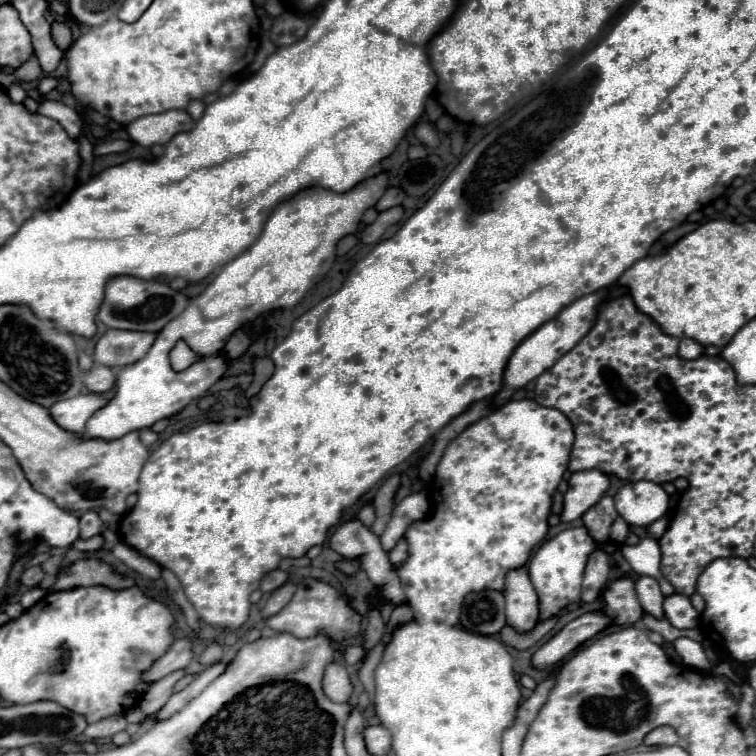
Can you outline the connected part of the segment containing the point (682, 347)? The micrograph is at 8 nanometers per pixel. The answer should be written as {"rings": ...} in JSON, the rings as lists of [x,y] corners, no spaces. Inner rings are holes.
{"rings":[[[683,338],[679,344],[679,356],[685,360],[695,360],[695,358],[703,356],[703,352],[705,352],[705,348],[691,338]]]}

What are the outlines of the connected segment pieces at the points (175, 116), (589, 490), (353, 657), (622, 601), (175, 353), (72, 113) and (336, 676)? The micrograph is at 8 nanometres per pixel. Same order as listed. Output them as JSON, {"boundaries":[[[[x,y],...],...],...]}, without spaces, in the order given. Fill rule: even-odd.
{"boundaries":[[[[185,110],[161,112],[155,116],[141,116],[133,120],[125,130],[129,138],[141,146],[167,144],[175,132],[187,132],[193,128],[193,120]]],[[[601,470],[575,472],[569,480],[569,490],[565,494],[565,508],[561,514],[563,522],[581,518],[587,508],[591,508],[609,488],[609,476]]],[[[349,646],[347,650],[345,650],[345,662],[349,664],[349,666],[355,666],[355,664],[359,664],[363,658],[365,658],[365,648],[363,646]]],[[[631,578],[615,580],[603,594],[607,616],[615,616],[617,626],[631,626],[643,616],[643,608],[635,594],[635,584]]],[[[183,340],[171,350],[171,366],[181,372],[183,368],[187,368],[187,364],[191,364],[191,360],[195,360],[195,352],[191,352],[191,348],[187,348],[187,344],[183,344]]],[[[41,100],[38,113],[59,122],[71,138],[77,138],[82,132],[83,121],[79,114],[73,108],[60,102]]],[[[331,662],[327,666],[327,670],[325,670],[323,690],[325,690],[325,696],[331,698],[333,702],[347,702],[349,696],[351,696],[351,692],[353,692],[347,668],[341,666],[341,664]]]]}

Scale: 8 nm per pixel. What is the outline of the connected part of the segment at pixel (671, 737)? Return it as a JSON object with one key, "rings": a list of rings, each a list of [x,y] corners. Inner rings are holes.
{"rings":[[[659,726],[655,730],[651,730],[645,740],[647,746],[665,746],[665,744],[677,744],[677,734],[671,726]]]}

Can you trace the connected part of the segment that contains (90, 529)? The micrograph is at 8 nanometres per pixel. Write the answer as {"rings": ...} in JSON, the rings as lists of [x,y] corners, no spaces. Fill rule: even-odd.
{"rings":[[[89,510],[89,512],[85,512],[83,516],[81,516],[81,520],[79,520],[81,524],[81,532],[79,532],[79,538],[83,538],[83,540],[87,540],[87,538],[93,538],[93,536],[97,536],[97,534],[103,534],[105,530],[107,530],[107,526],[101,522],[101,518],[99,518],[99,514],[97,512],[93,512],[93,510]]]}

